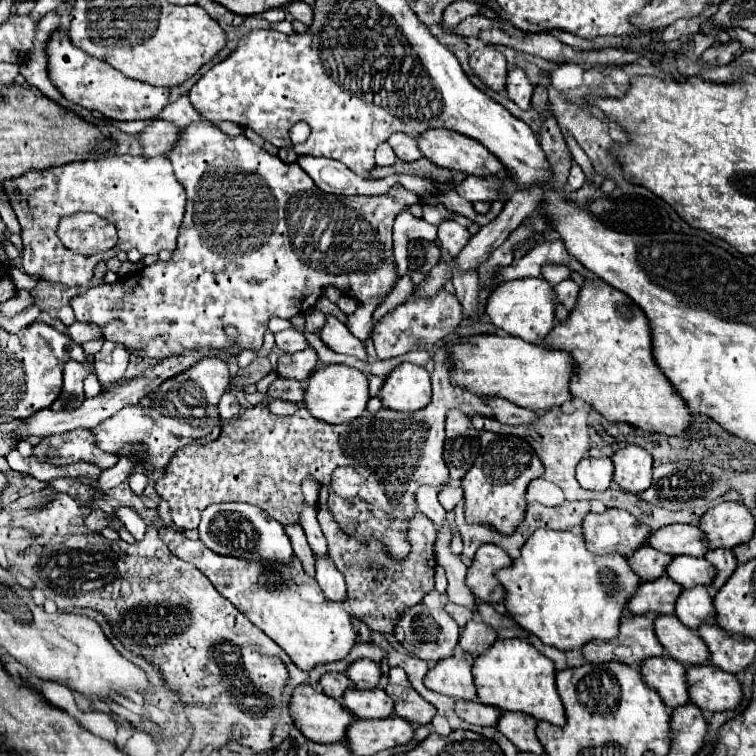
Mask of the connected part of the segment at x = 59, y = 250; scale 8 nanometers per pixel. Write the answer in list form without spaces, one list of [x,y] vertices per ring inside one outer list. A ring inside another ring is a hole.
[[[100,154],[84,162],[70,162],[46,170],[32,170],[18,178],[6,180],[10,204],[22,226],[22,272],[42,280],[62,282],[66,286],[86,286],[92,280],[96,262],[114,258],[120,250],[140,250],[142,256],[174,250],[176,236],[184,218],[186,190],[176,180],[166,156],[132,156]],[[74,212],[94,212],[118,228],[118,244],[106,252],[82,256],[66,248],[56,228],[64,216]]]

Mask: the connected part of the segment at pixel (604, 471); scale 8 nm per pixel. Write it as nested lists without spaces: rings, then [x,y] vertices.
[[[584,458],[576,466],[576,478],[582,488],[602,492],[614,478],[614,464],[610,458]]]

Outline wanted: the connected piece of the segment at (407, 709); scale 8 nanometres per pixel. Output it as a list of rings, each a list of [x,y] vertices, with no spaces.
[[[390,668],[386,692],[394,700],[394,714],[404,716],[414,724],[428,724],[436,714],[436,708],[432,708],[432,704],[412,688],[406,672],[400,668]]]

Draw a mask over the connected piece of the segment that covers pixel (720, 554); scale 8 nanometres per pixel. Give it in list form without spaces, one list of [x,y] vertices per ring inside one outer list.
[[[728,548],[708,550],[708,552],[706,552],[706,560],[712,562],[714,568],[716,568],[716,578],[714,578],[712,586],[714,586],[716,590],[720,590],[720,588],[724,586],[724,582],[726,582],[726,580],[732,576],[732,572],[736,570],[738,562],[736,562],[732,550],[728,550]]]

